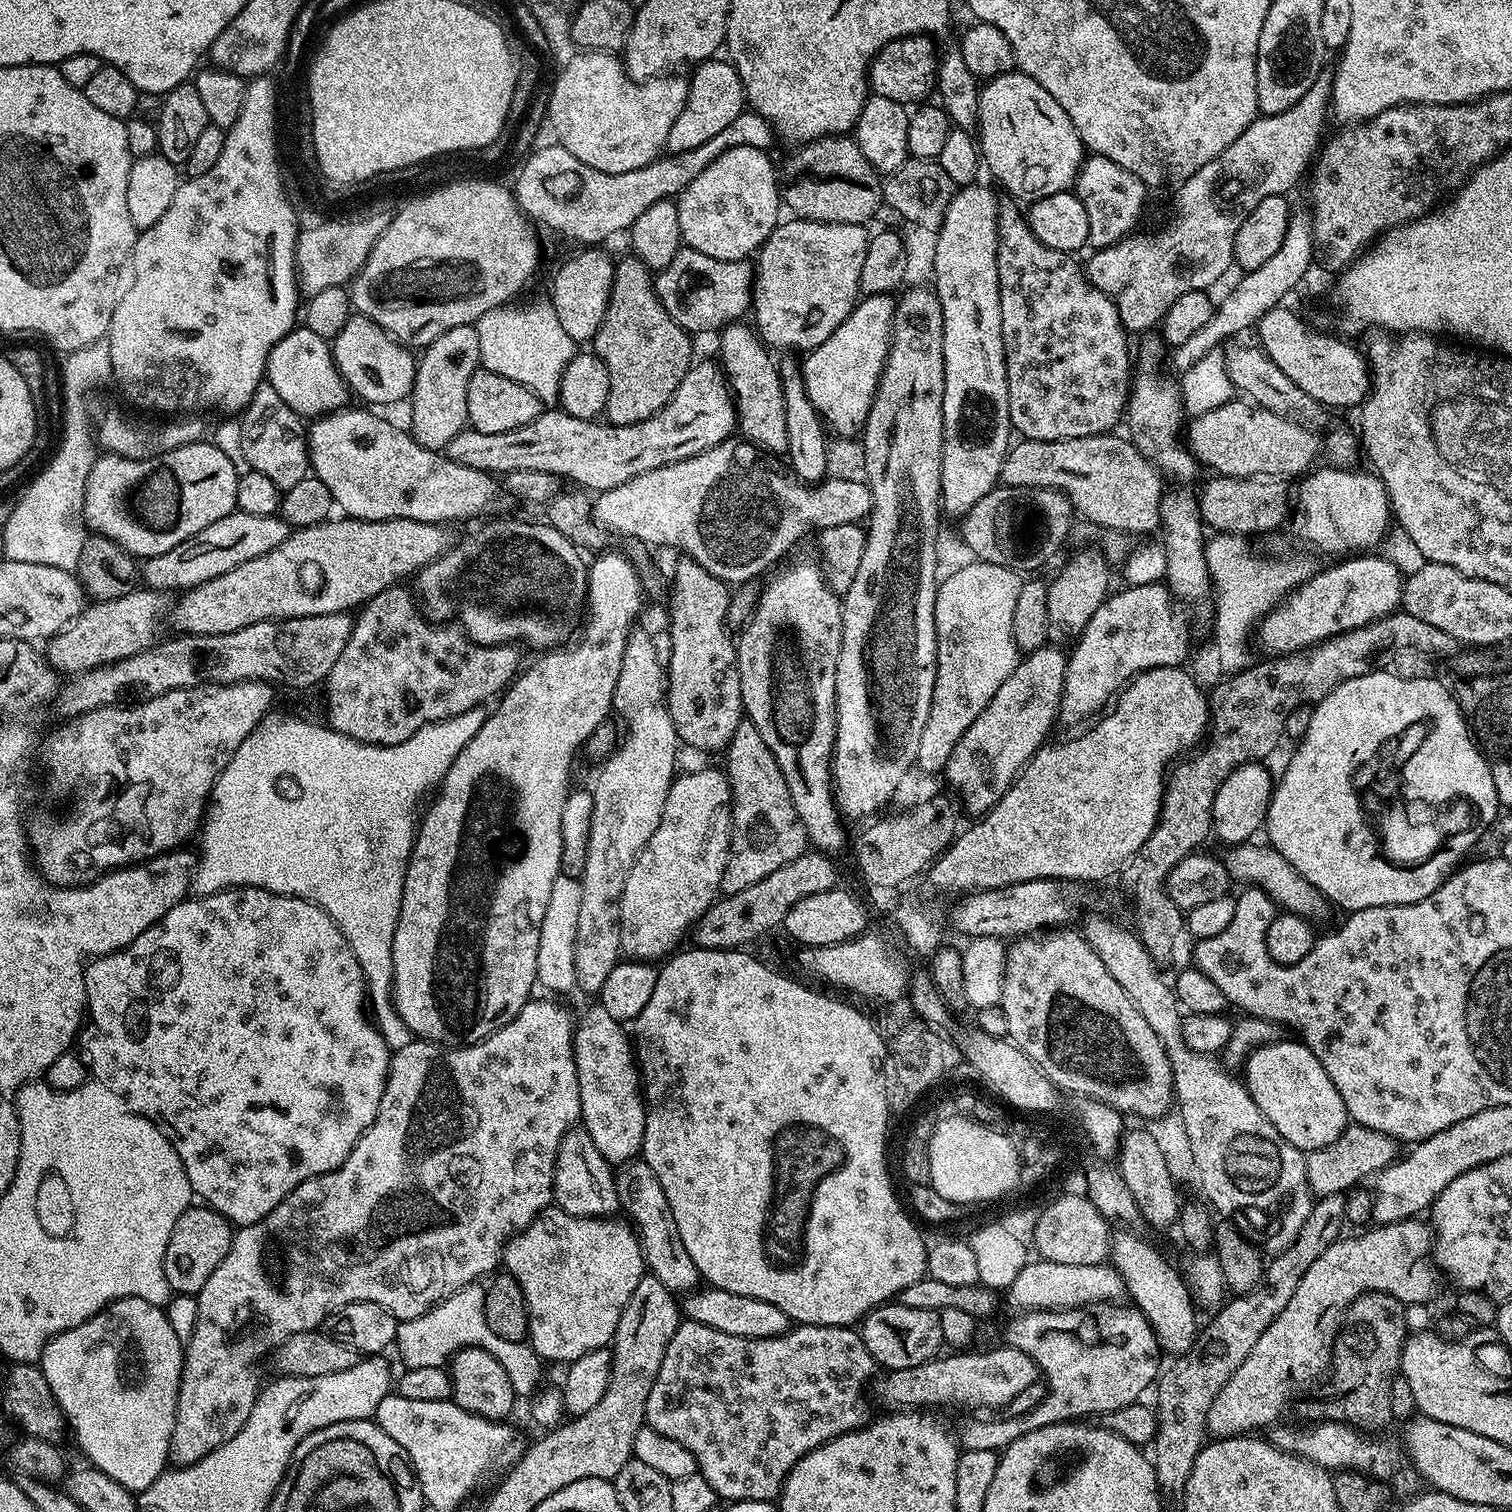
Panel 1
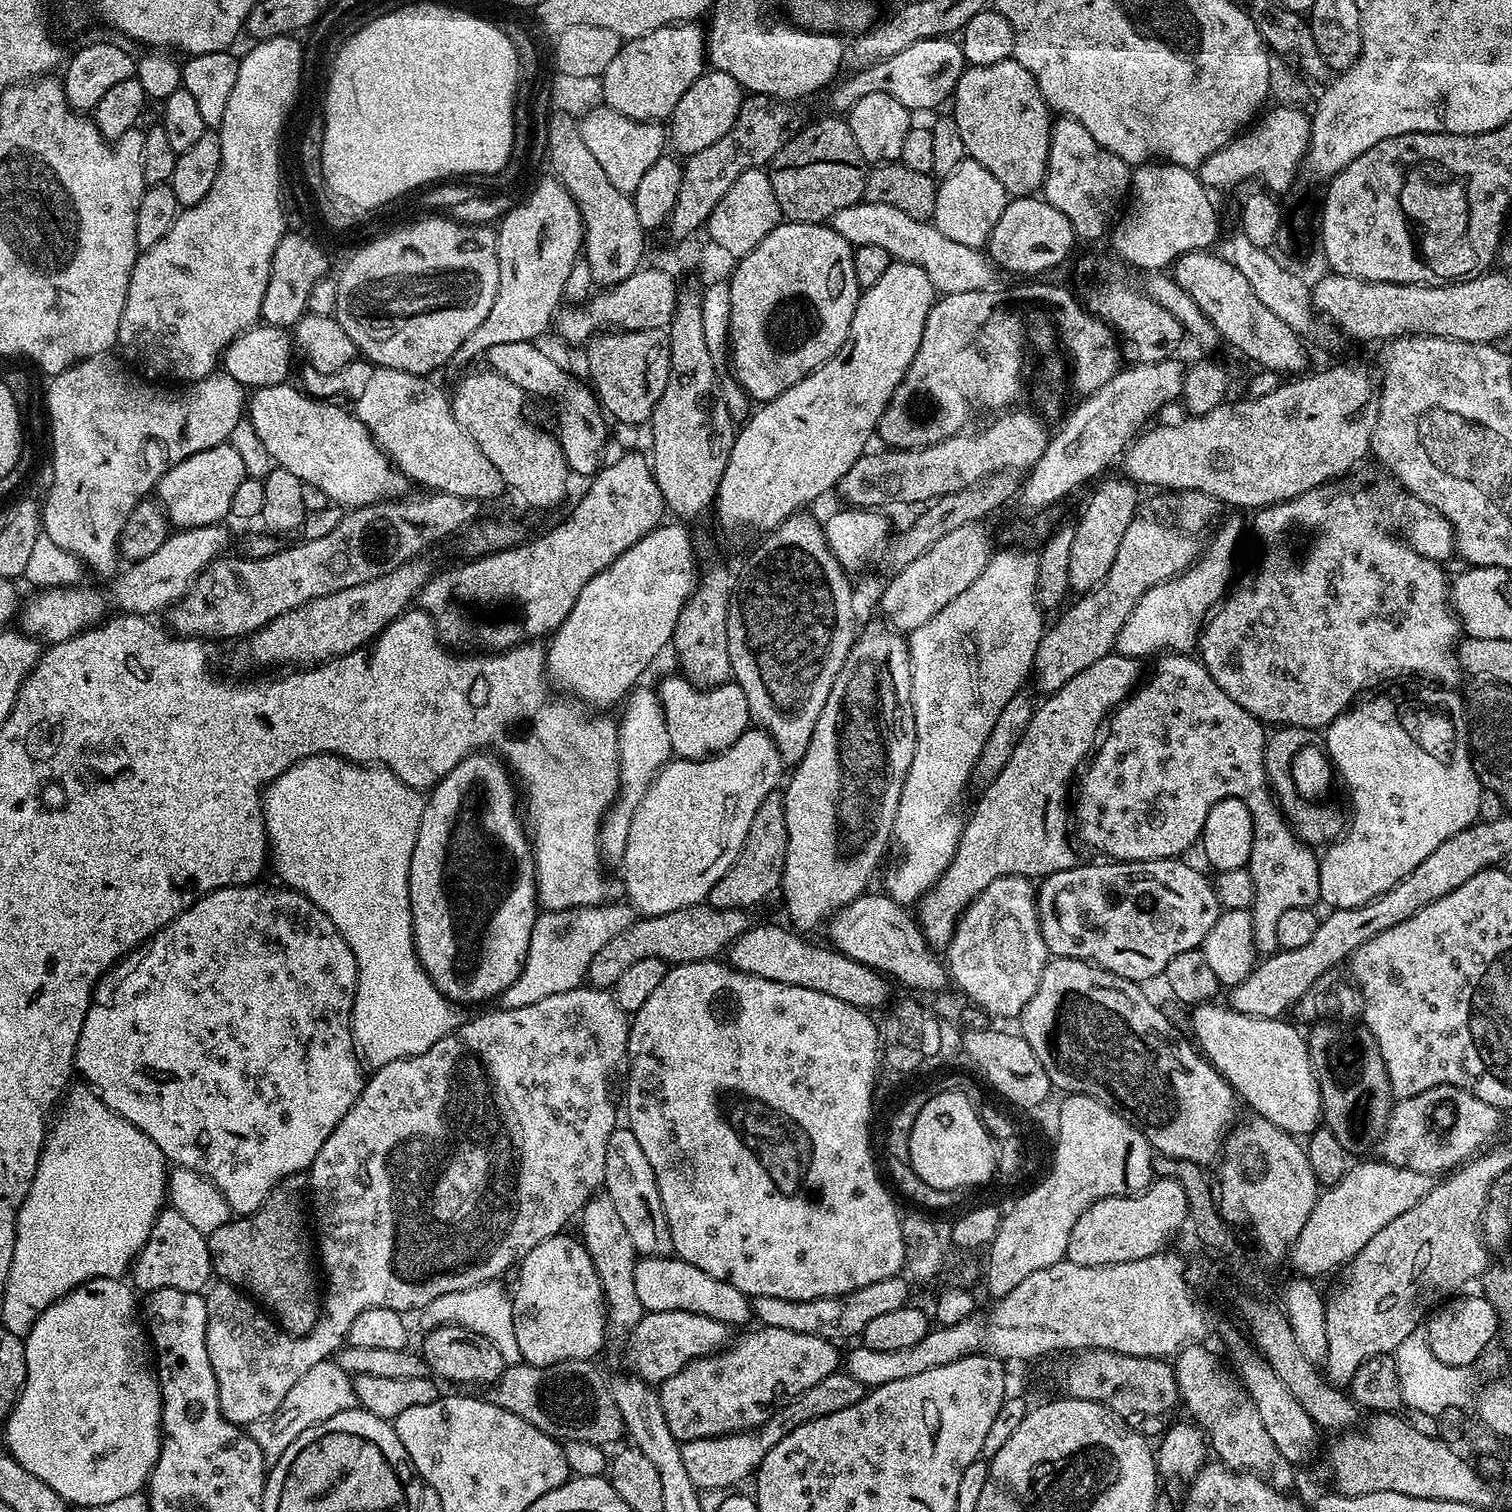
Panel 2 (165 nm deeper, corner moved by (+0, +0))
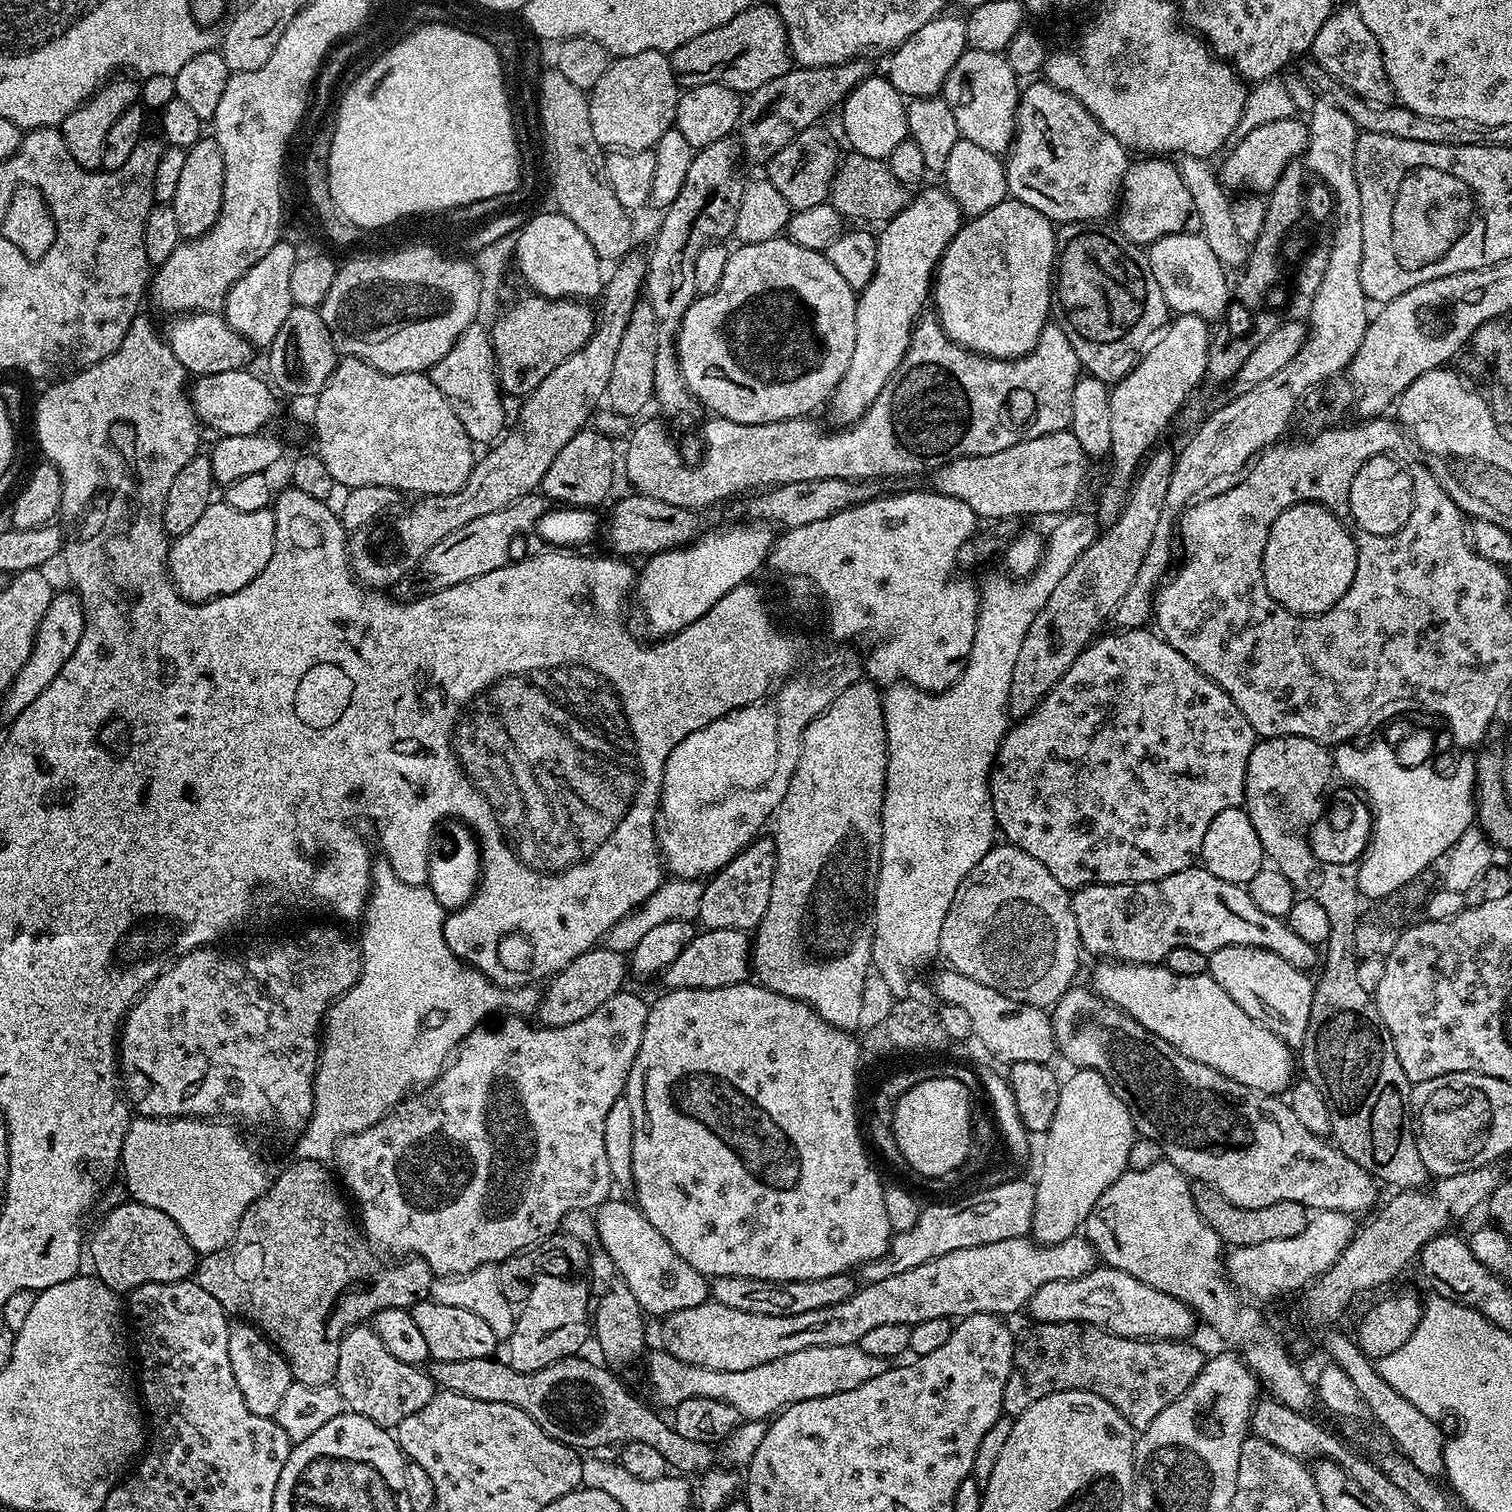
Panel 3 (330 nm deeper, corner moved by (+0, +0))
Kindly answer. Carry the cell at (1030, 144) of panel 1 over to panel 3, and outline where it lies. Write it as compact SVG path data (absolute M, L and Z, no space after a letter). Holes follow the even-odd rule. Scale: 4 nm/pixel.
M968 48L954 62L954 68L946 78L942 95L958 122L961 137L982 150L997 154L1007 153L1016 135L1016 104L1022 91L1016 71L1010 66L1007 55L986 50Z

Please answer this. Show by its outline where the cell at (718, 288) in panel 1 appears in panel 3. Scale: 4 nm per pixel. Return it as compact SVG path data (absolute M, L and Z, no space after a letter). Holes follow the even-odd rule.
M528 294L521 304L490 324L492 357L496 360L496 378L501 389L517 398L527 396L554 366L582 350L595 329L596 312L591 303L579 298L549 300L547 296Z

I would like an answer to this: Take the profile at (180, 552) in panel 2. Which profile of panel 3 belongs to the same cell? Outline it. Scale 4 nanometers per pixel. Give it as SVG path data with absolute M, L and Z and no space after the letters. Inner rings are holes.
M213 502L186 534L169 543L168 579L181 598L193 604L203 604L216 596L234 594L258 578L258 574L268 568L275 545L276 527L271 507L234 510L223 502Z

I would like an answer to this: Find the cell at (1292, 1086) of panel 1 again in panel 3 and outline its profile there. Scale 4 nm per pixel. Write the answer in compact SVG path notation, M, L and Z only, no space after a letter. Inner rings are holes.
M1097 964L1090 981L1092 991L1121 1008L1150 1034L1173 1044L1186 1058L1194 1058L1255 1092L1280 1094L1293 1083L1293 1049L1252 1020L1212 976L1175 976L1160 964Z

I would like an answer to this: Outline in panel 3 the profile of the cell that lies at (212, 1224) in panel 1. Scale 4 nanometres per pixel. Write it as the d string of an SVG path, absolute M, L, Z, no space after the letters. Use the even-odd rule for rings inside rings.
M135 1202L120 1204L112 1208L100 1220L100 1225L92 1232L92 1241L87 1241L86 1252L92 1255L91 1271L106 1287L117 1294L127 1294L138 1286L146 1286L150 1282L178 1282L189 1279L195 1273L198 1254L190 1246L186 1234L178 1230L178 1222L170 1218L162 1210L154 1206L146 1206Z

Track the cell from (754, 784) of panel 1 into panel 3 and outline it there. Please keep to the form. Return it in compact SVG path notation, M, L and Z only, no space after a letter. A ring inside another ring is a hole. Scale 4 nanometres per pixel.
M757 838L744 845L744 849L726 867L704 884L698 920L704 923L705 929L751 933L762 922L762 914L766 914L766 902L770 902L770 886L776 865L775 839L764 839Z

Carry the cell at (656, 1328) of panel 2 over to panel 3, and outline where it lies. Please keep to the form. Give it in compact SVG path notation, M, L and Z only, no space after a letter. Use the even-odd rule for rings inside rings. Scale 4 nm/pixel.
M1077 1234L1057 1244L1038 1244L1031 1238L1007 1240L1006 1242L990 1242L986 1246L970 1246L966 1250L954 1250L950 1254L942 1254L930 1262L922 1262L922 1266L914 1266L902 1274L894 1274L890 1278L882 1278L877 1284L865 1283L857 1287L852 1296L837 1305L824 1306L818 1310L808 1310L804 1314L793 1316L774 1316L769 1314L750 1314L741 1310L732 1310L713 1300L707 1300L687 1310L674 1311L662 1321L660 1340L663 1351L669 1352L683 1364L702 1366L706 1370L733 1372L734 1370L750 1370L754 1366L762 1366L774 1358L782 1358L786 1354L794 1354L794 1350L806 1350L810 1346L846 1346L859 1344L862 1334L877 1326L898 1322L909 1326L918 1322L926 1322L926 1318L963 1318L975 1312L989 1312L1001 1318L1007 1312L1016 1312L1027 1305L1033 1296L1046 1282L1055 1280L1073 1280L1085 1276L1097 1267L1098 1257L1090 1241Z

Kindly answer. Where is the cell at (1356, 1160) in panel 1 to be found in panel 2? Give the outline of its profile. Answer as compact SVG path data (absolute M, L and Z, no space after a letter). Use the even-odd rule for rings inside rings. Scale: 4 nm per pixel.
M1443 1084L1414 1098L1396 1100L1388 1119L1388 1129L1378 1145L1385 1164L1419 1172L1448 1174L1473 1159L1500 1128L1501 1109L1482 1102L1470 1090Z

